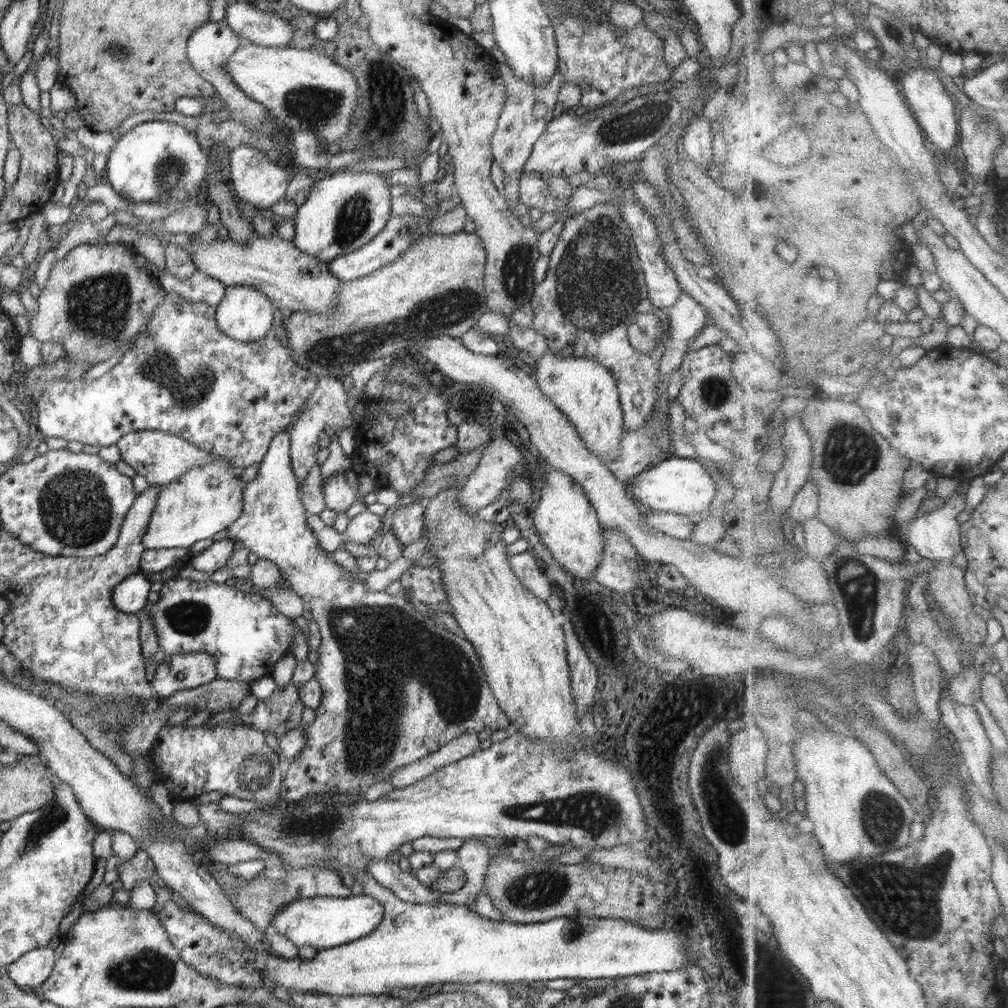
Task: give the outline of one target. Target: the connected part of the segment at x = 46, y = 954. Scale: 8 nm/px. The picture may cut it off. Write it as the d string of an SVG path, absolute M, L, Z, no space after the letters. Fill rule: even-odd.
M49 946L35 948L8 965L7 975L20 987L39 991L48 980L56 962L56 952Z

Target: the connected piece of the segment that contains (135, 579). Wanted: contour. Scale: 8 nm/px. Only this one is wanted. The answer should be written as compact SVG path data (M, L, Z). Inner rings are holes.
M142 572L127 576L113 588L111 599L120 612L137 614L151 603L153 598L150 591L152 581Z

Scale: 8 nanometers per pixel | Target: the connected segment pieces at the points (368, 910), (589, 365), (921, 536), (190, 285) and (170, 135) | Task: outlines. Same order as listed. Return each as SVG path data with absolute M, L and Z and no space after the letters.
M362 894L346 898L314 897L293 900L277 913L272 918L272 928L278 934L286 936L298 948L314 946L317 950L322 950L368 936L382 923L385 909L375 898Z
M552 351L538 357L532 365L536 369L534 378L537 380L538 386L575 426L586 448L598 456L601 461L610 460L610 462L614 462L614 460L618 460L625 424L623 410L619 403L617 382L610 370L589 358L579 356L565 357Z
M956 492L947 502L943 502L940 508L910 522L907 528L908 541L922 557L944 561L954 558L960 551L965 551L964 532L962 524L958 522L958 516L967 510L968 501L967 496Z
M165 268L156 271L156 278L166 292L174 291L188 302L204 302L214 307L222 301L227 287L219 280L198 270L186 278L177 278Z
M153 120L132 127L118 139L107 159L106 179L128 201L173 204L204 194L208 170L206 150L194 134L177 123Z

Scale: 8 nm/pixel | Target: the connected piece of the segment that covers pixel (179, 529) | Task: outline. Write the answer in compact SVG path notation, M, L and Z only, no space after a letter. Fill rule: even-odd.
M210 455L213 458L213 462L210 464L205 464L205 466L197 466L196 468L190 469L186 474L183 474L177 481L170 482L168 484L160 485L163 489L159 492L159 497L157 500L157 503L155 504L154 510L151 512L151 517L149 520L149 525L147 526L145 535L143 536L143 545L146 549L152 548L152 549L158 549L158 548L188 548L192 546L193 544L196 544L196 542L200 542L200 540L206 540L206 538L211 539L214 534L218 534L220 530L224 530L225 528L228 528L235 520L238 520L238 517L242 514L242 495L243 495L243 488L245 487L245 483L240 478L240 475L238 475L238 470L240 468L236 466L231 466L229 462L226 462L222 457L214 457L214 455Z

